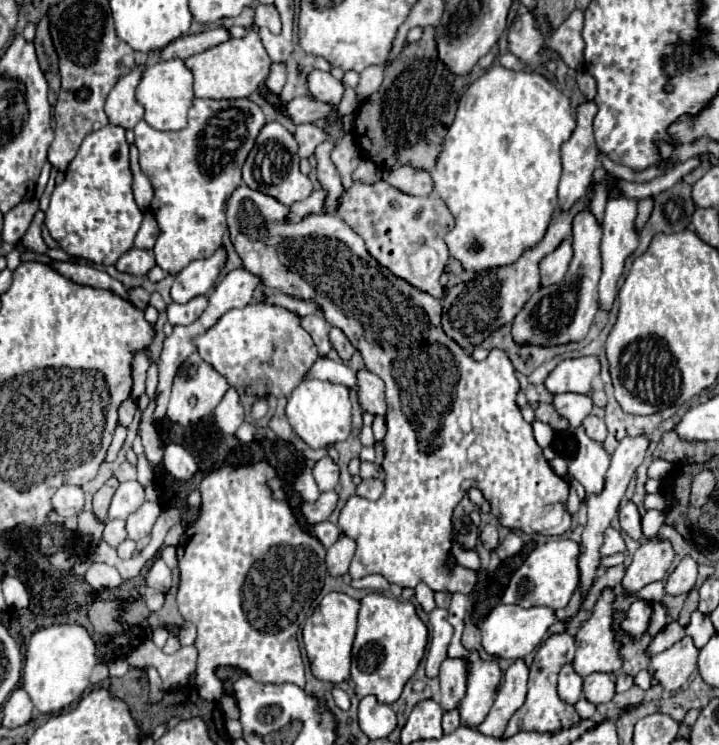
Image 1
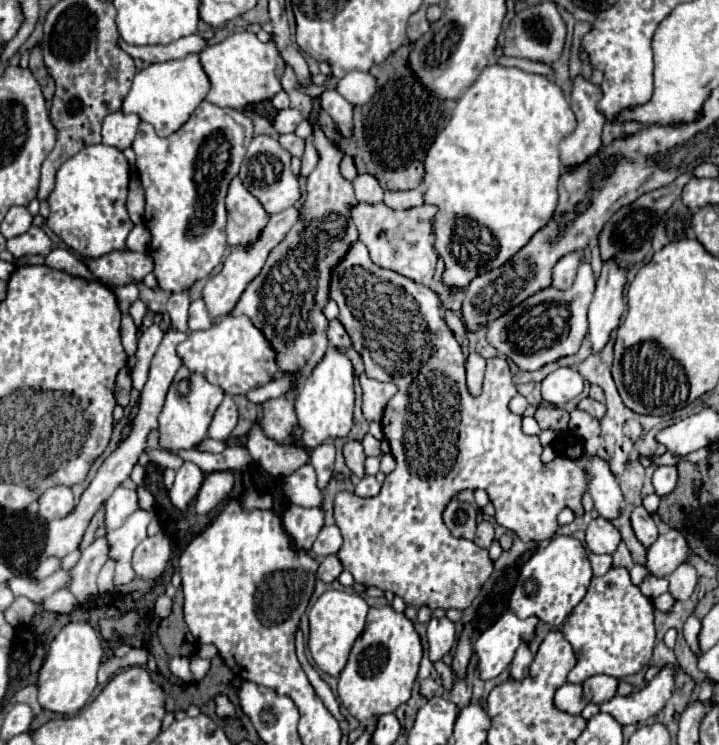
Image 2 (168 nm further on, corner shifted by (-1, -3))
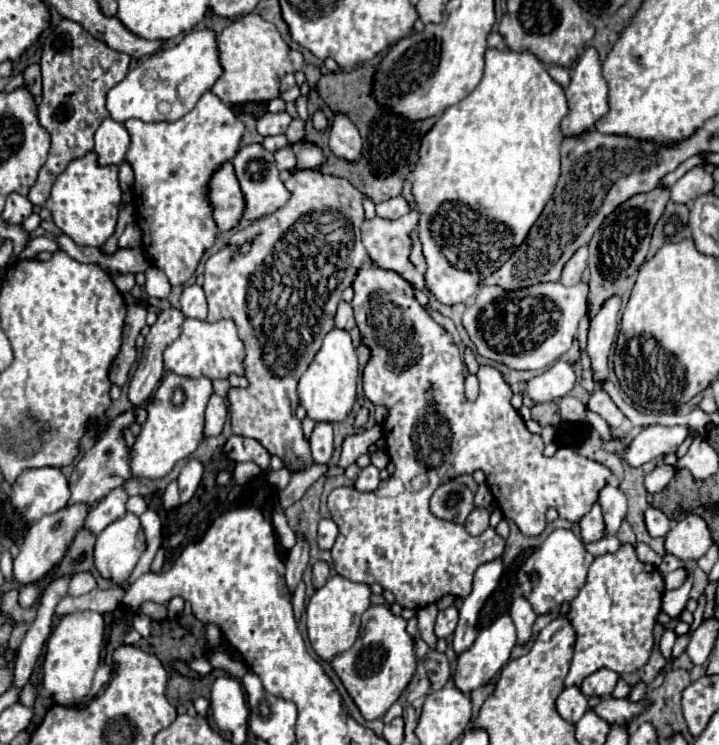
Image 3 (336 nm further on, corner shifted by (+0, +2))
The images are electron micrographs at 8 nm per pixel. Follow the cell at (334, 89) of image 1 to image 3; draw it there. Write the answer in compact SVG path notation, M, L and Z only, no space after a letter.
M335 112L329 128L329 148L345 160L357 160L361 146L363 142L359 130L351 122L351 118L345 112Z

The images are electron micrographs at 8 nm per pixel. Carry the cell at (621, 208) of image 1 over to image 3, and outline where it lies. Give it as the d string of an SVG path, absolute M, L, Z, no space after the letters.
M613 294L603 302L601 310L591 318L587 352L593 362L595 380L607 378L607 358L609 358L609 350L613 346L613 340L617 338L619 310L621 310L621 296Z

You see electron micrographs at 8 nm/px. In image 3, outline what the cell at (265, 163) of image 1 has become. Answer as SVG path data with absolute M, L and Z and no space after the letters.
M263 144L241 146L235 160L233 160L233 166L235 166L235 174L239 178L239 184L243 188L243 194L247 196L247 212L245 212L247 220L273 214L289 202L291 192L285 188L283 180L279 178L279 168L277 168L275 156L273 156L273 152L265 150Z

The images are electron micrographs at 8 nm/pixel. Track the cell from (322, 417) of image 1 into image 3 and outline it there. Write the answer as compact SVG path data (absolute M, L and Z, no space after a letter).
M333 328L325 340L313 362L309 364L307 372L299 380L299 400L301 406L307 410L307 416L313 422L343 422L353 404L355 404L355 384L357 384L357 354L351 344L349 332L343 332L339 328Z

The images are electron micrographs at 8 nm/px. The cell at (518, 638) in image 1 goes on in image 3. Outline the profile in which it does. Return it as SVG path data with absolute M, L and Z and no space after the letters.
M509 614L502 615L489 628L481 630L481 634L473 642L473 646L457 658L455 686L461 692L471 692L471 690L487 684L503 668L503 664L507 664L509 654L511 654L511 650L513 650L515 644L517 644L517 636L515 636L513 620Z

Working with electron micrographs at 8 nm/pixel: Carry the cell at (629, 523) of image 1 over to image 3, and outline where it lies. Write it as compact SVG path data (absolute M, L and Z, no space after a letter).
M647 508L645 512L645 526L647 526L647 532L653 536L653 538L659 538L659 536L665 536L671 528L671 520L659 512L657 508Z

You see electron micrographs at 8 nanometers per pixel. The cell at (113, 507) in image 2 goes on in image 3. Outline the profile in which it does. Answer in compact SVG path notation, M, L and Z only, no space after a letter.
M113 488L87 516L85 526L97 536L105 526L109 526L111 522L123 518L127 514L125 504L127 504L127 492L125 488Z

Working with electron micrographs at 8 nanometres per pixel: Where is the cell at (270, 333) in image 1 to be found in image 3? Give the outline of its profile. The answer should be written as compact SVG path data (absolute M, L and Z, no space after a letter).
M187 318L181 330L181 336L165 350L165 372L175 372L181 376L205 376L211 380L223 378L229 380L231 374L245 376L245 344L237 336L237 326L233 320L219 322L201 322Z

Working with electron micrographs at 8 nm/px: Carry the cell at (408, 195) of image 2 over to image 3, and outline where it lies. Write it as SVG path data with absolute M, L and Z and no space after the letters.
M399 194L391 200L385 200L385 202L379 202L377 204L377 216L383 216L383 218L389 218L389 220L395 220L403 214L407 214L411 210L409 202Z

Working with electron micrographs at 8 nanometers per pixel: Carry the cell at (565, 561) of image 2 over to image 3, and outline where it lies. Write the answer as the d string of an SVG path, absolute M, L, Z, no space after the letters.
M553 530L549 538L543 542L543 546L537 548L517 572L519 588L523 596L531 602L533 612L551 614L559 610L563 604L571 602L585 586L585 578L591 562L593 556L585 550L581 538L577 538L571 530Z

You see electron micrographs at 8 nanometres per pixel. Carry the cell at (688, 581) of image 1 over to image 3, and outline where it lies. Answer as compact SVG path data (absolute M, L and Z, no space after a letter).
M681 566L681 568L677 568L677 570L673 570L673 572L669 572L665 578L665 588L667 590L673 590L673 588L679 588L685 580L687 580L687 570Z

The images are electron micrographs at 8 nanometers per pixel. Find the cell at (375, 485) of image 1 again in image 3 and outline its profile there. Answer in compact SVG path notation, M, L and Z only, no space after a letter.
M371 464L371 466L367 466L367 468L361 470L359 478L355 480L355 488L357 488L359 492L371 492L371 490L375 490L377 486L379 486L379 470Z

